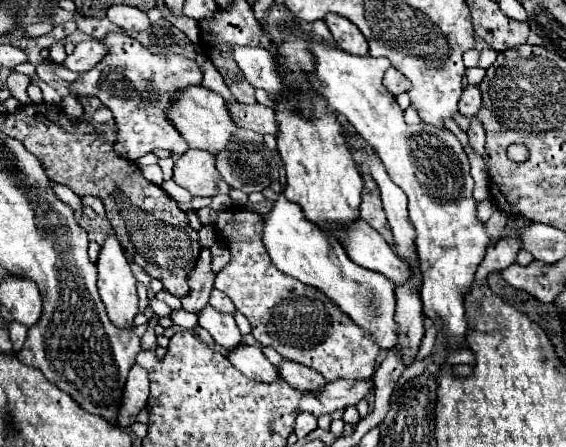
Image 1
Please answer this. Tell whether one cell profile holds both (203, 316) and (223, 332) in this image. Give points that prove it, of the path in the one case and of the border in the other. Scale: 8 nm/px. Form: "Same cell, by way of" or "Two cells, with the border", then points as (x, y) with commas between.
Same cell, by way of (214, 325)

